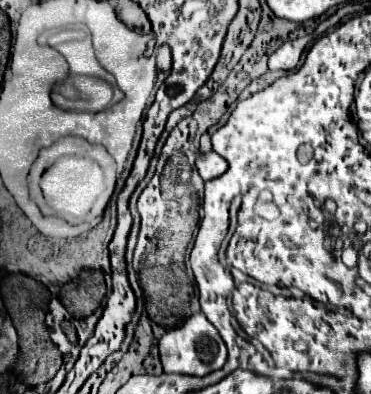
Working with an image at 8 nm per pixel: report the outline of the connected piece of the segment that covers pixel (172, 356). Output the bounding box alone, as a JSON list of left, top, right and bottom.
[158,313,224,377]

